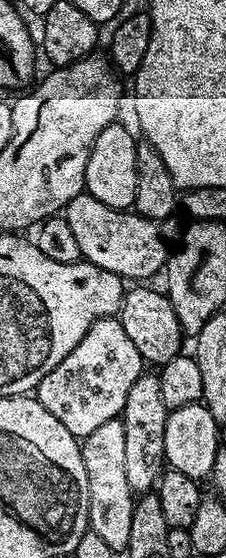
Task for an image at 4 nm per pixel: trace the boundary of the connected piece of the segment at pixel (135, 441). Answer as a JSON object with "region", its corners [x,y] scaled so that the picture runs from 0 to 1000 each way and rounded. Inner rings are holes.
{"region":[[[704,672],[619,674],[575,695],[540,740],[558,771],[558,864],[575,864],[575,878],[593,885],[668,884],[730,844],[726,780],[748,737],[717,720]]]}

